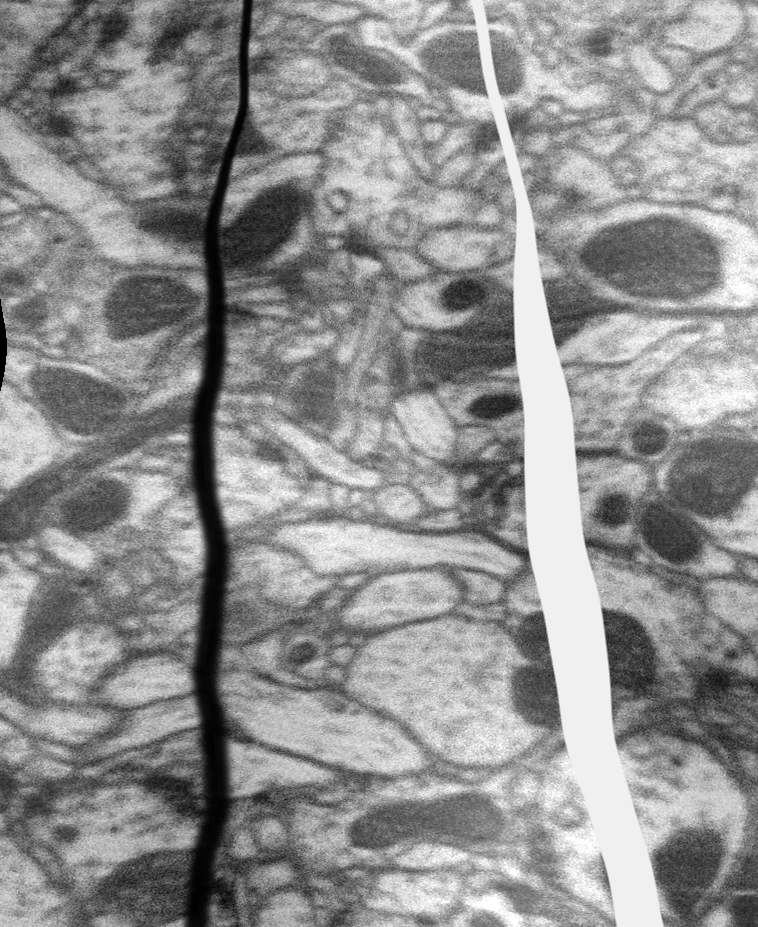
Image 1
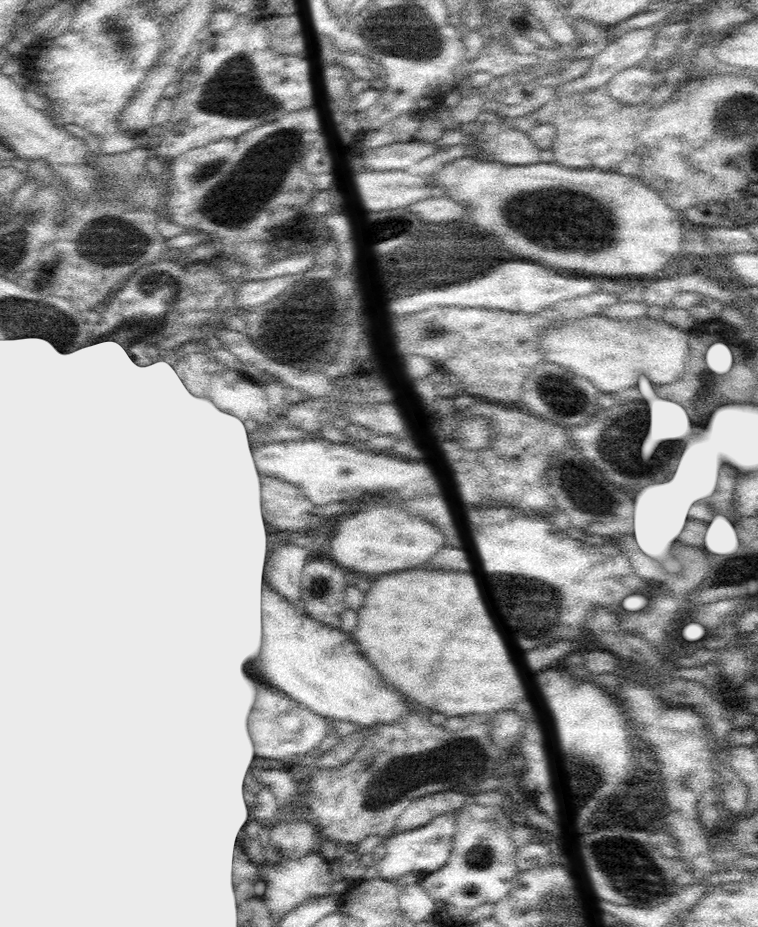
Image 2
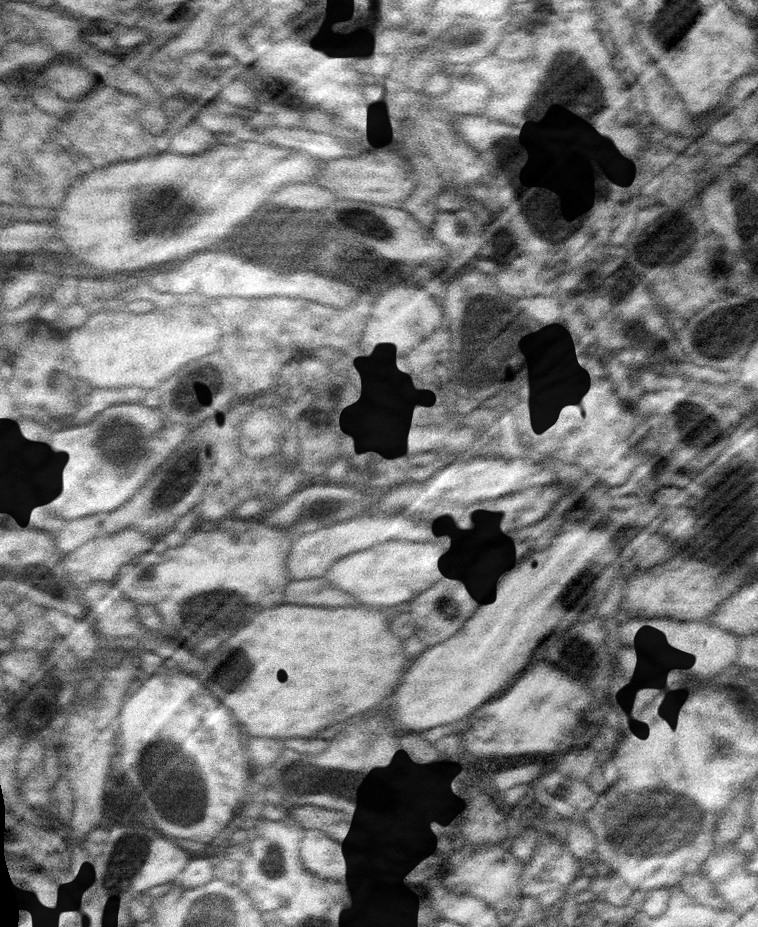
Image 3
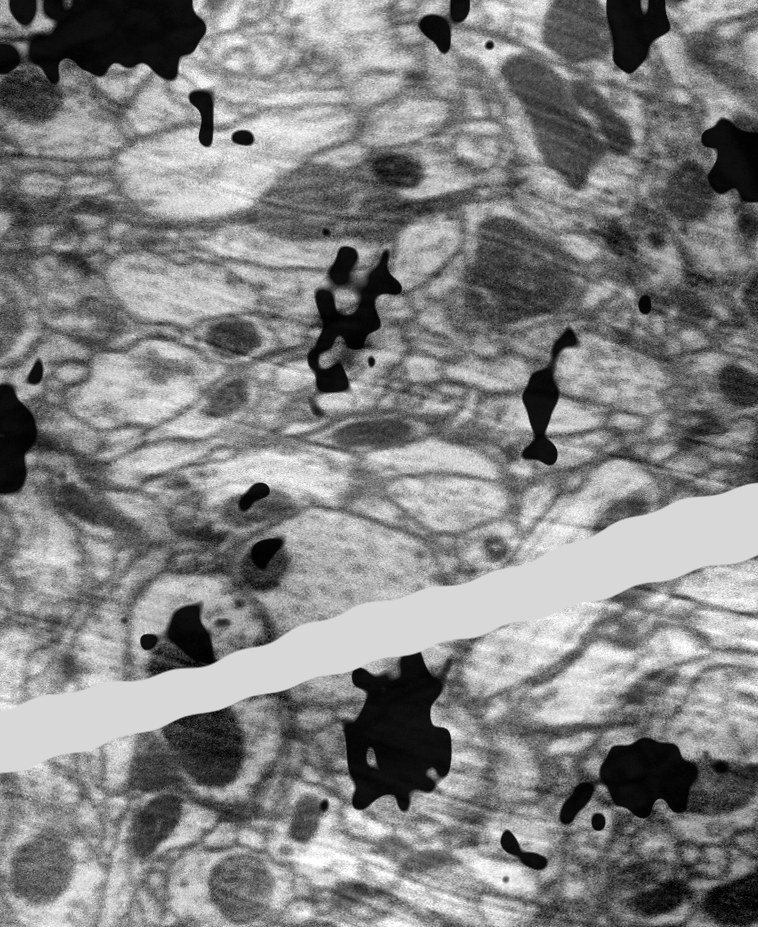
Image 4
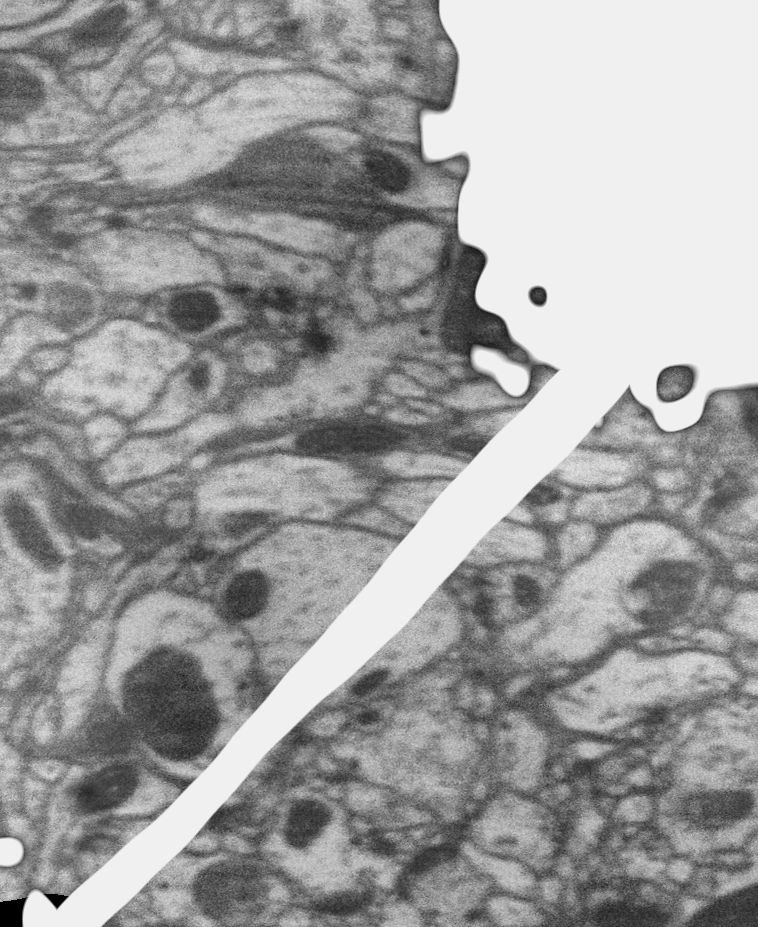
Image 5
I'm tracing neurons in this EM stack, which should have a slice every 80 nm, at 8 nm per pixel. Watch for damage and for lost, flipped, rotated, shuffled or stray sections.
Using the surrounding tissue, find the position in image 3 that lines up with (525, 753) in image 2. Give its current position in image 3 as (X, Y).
(242, 771)

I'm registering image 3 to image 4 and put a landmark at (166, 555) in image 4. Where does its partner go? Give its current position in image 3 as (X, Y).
(145, 650)

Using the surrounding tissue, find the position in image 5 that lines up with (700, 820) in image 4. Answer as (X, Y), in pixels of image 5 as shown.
(693, 842)

